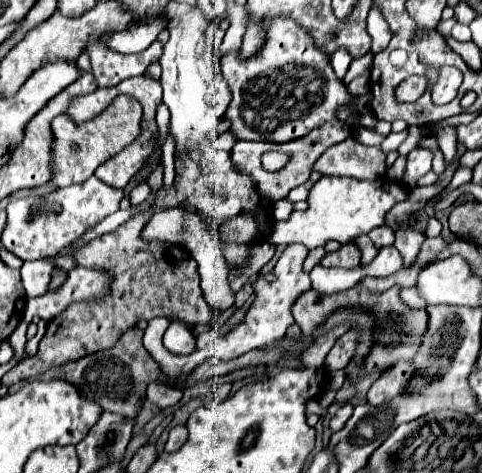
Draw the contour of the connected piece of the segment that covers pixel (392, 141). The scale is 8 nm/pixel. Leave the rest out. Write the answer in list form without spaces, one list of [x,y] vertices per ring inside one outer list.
[[[403,131],[403,133],[391,133],[389,137],[385,137],[383,139],[383,143],[381,143],[381,151],[387,155],[387,153],[391,153],[391,151],[397,151],[397,147],[405,141],[405,137],[407,137],[407,131]]]

